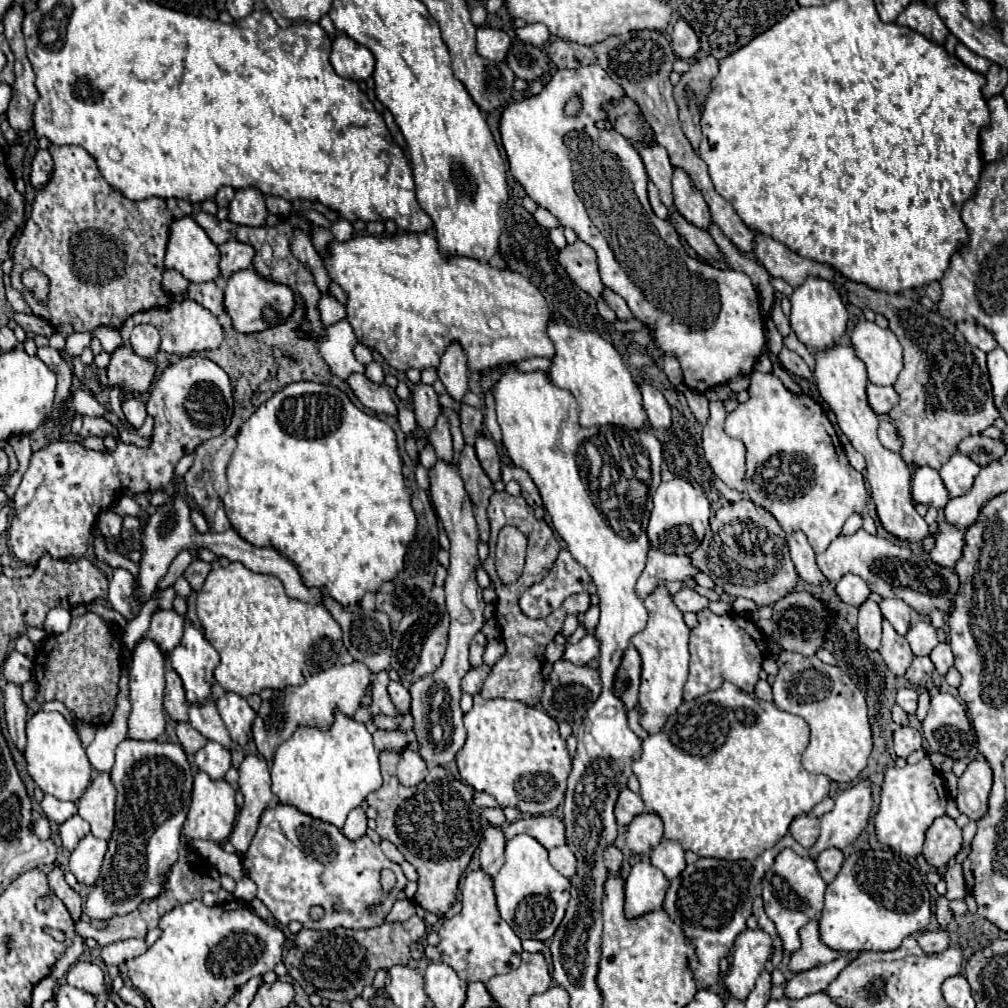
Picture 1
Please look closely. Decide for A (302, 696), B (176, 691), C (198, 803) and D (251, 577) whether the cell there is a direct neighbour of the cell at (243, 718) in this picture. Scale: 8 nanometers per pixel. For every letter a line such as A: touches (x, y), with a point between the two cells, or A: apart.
A: touches (252, 724)
B: apart
C: apart
D: touches (236, 693)

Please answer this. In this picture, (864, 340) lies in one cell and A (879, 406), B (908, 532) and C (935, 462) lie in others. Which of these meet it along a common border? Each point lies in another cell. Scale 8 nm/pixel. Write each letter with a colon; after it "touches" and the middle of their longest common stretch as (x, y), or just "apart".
A: touches (879, 384)
B: touches (860, 361)
C: touches (901, 353)

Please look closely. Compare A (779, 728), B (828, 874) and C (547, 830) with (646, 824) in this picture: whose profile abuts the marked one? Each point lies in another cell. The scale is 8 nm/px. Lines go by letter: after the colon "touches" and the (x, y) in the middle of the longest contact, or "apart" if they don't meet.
A: touches (660, 819)
B: apart
C: apart

